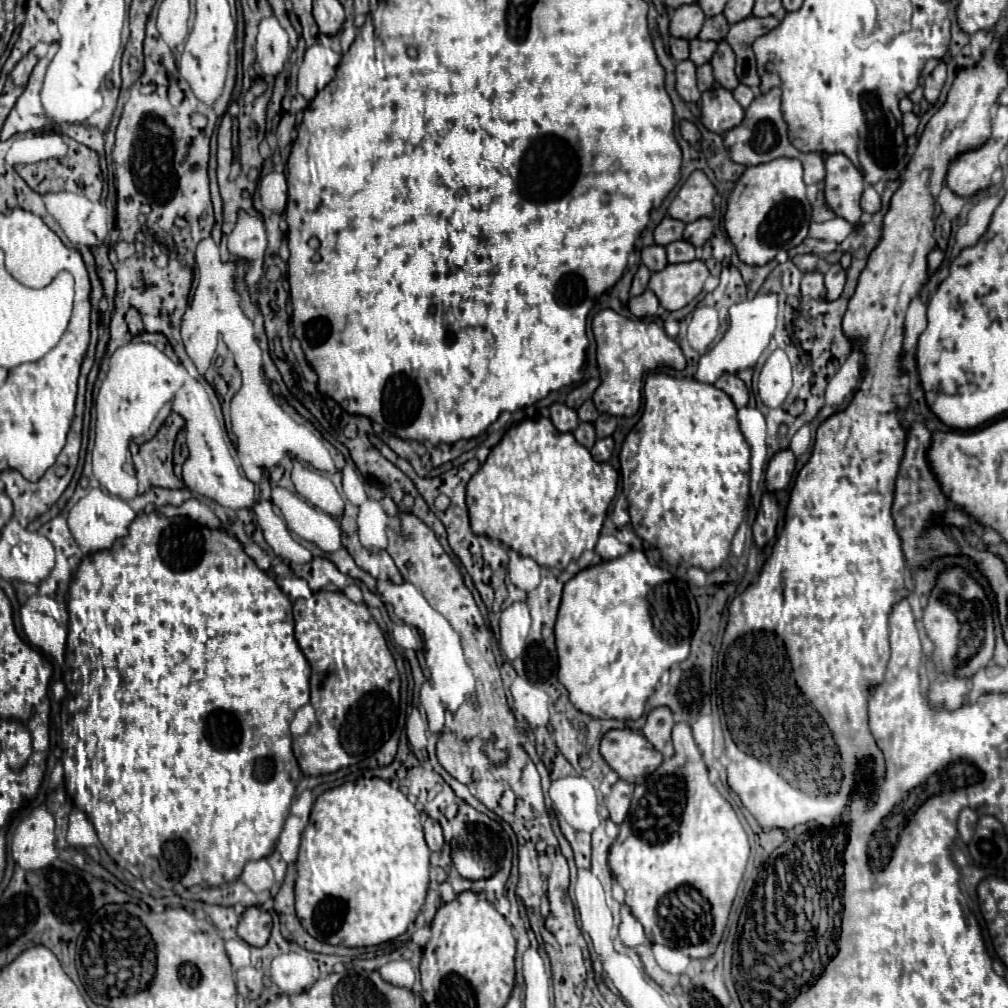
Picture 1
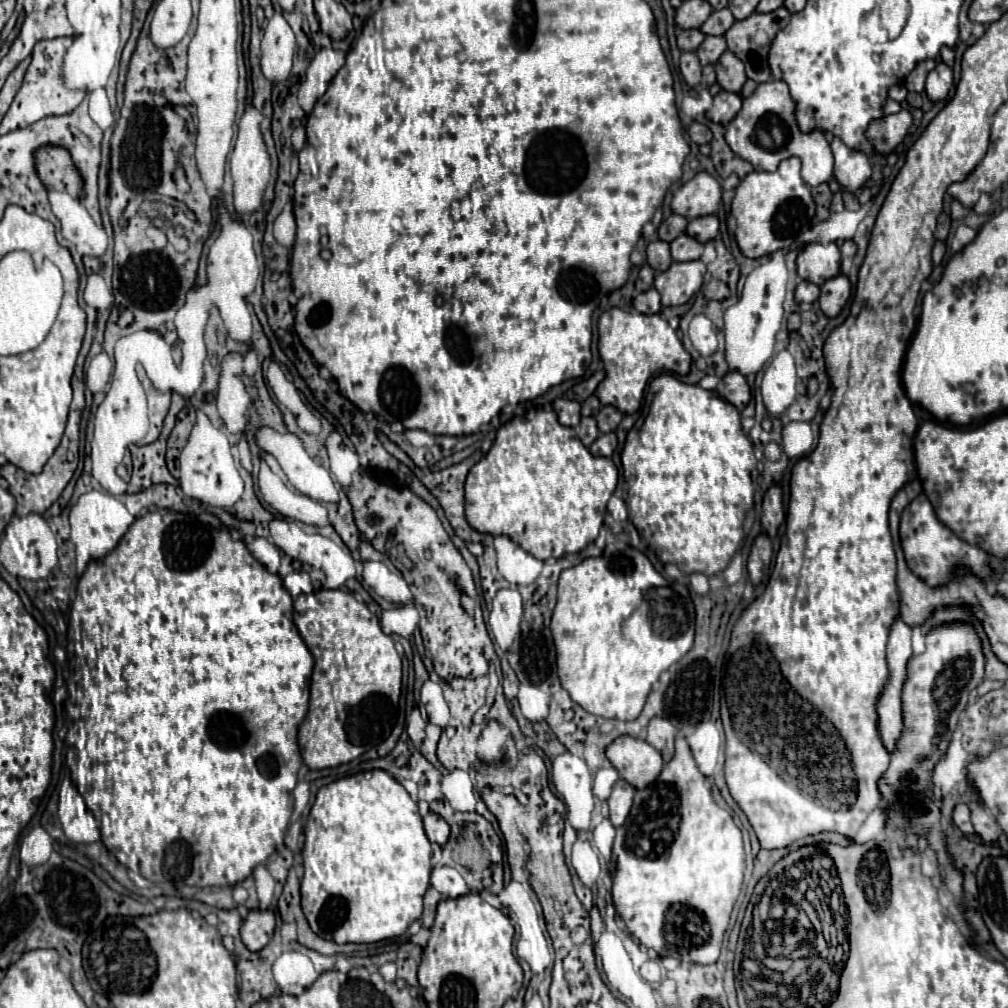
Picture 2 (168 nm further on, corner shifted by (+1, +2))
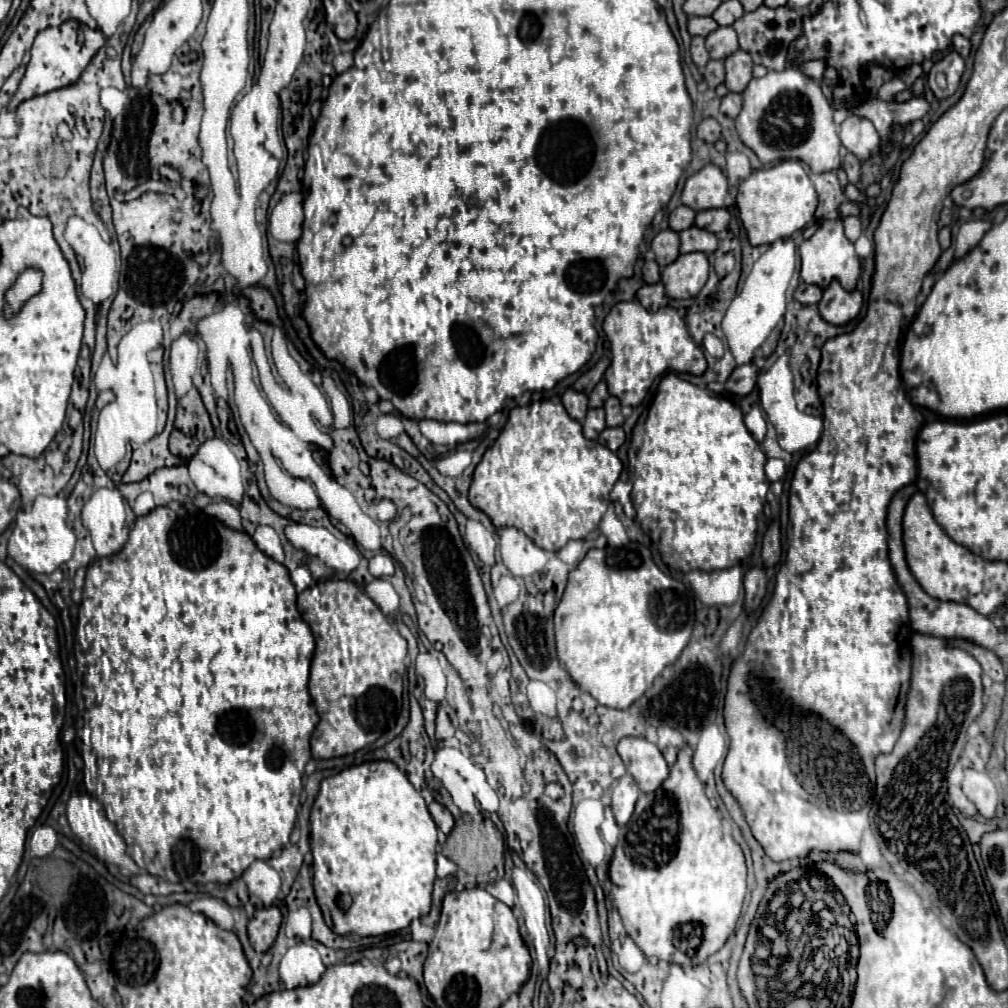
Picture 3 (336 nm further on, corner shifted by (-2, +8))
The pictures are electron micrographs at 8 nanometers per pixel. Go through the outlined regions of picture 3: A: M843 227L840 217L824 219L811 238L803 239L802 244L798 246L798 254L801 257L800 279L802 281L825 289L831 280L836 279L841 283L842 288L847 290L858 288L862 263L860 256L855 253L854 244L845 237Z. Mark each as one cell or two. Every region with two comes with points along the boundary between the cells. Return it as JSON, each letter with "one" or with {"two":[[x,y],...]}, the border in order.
{"A":"one"}

